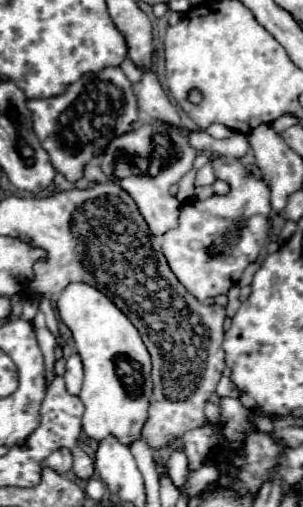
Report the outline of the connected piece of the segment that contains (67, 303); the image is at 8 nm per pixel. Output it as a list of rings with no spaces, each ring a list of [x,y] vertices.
[[[70,283],[66,291],[60,293],[56,305],[60,319],[72,331],[76,351],[84,363],[80,399],[86,411],[82,417],[82,431],[96,441],[112,435],[122,445],[142,439],[142,427],[148,421],[152,395],[152,363],[138,329],[110,299],[106,299],[106,295],[86,283]]]

